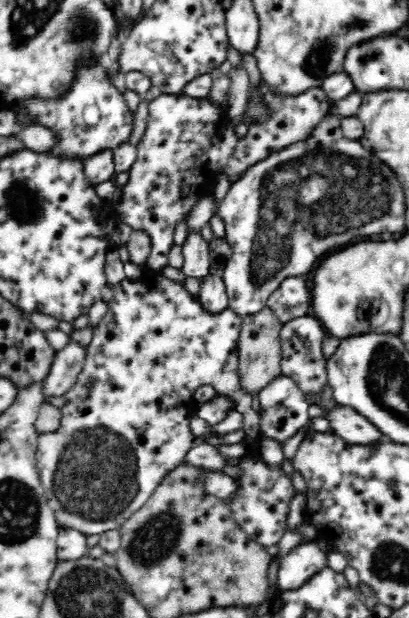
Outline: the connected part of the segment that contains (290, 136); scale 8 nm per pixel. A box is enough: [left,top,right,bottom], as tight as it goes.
[116,82,333,271]

